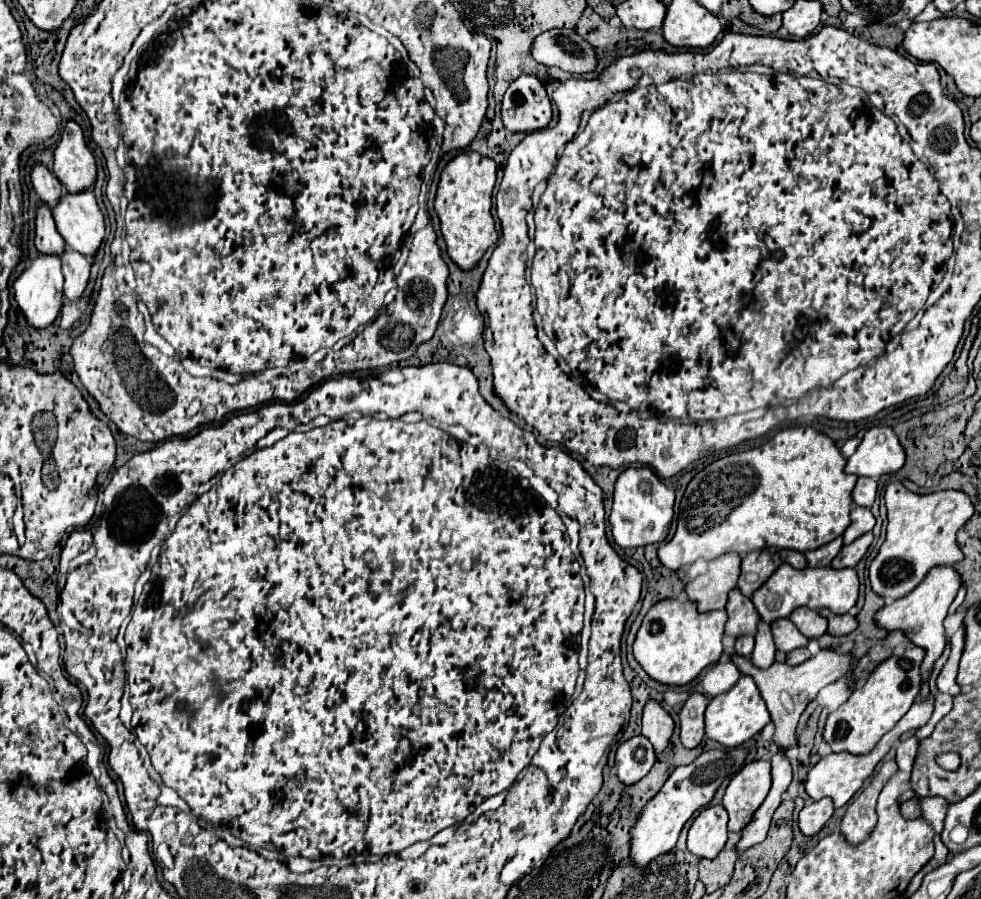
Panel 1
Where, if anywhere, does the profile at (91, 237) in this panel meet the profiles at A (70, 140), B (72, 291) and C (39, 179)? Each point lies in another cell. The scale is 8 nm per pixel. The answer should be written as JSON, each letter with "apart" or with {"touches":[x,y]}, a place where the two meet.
{"A":{"touches":[78,191]},"B":{"touches":[78,251]},"C":{"touches":[59,198]}}

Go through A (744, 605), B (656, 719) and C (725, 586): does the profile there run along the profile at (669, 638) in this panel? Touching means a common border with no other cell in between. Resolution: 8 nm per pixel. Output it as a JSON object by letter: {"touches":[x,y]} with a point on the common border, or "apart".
{"A":{"touches":[726,621]},"B":"apart","C":{"touches":[698,609]}}

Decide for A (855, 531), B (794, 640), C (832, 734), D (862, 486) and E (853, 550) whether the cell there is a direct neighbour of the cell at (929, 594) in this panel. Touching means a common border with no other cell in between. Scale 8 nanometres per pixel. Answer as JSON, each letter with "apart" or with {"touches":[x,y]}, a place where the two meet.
{"A":"apart","B":"apart","C":{"touches":[922,660]},"D":"apart","E":"apart"}

